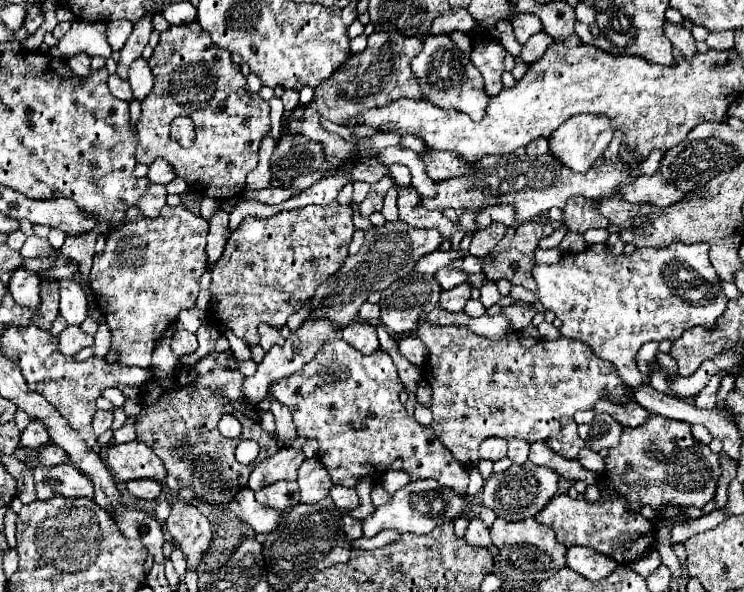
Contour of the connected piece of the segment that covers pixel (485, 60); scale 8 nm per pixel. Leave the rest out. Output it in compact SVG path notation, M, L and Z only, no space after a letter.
M487 33L473 35L473 51L469 53L469 59L481 71L485 81L485 91L489 91L491 97L503 89L501 83L501 75L505 71L503 57L505 57L505 47L493 41L491 35Z

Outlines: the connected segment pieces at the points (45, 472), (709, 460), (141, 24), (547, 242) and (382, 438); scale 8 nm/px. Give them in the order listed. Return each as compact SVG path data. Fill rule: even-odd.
M55 465L55 467L37 467L37 497L49 499L53 495L63 497L89 497L93 499L93 483L87 475L77 471L73 465Z
M661 415L651 417L641 427L625 427L621 433L621 443L609 449L605 457L605 471L601 475L601 489L613 489L617 495L625 497L631 511L641 511L643 505L651 505L657 515L667 511L667 507L687 509L703 507L715 497L717 479L721 475L721 455L711 451L709 445L699 443L689 429L689 423L675 419L665 419ZM625 471L637 471L645 475L645 487L625 485Z
M145 15L141 17L135 27L133 27L133 33L129 35L125 47L121 49L121 59L117 63L117 75L121 79L129 79L129 65L141 57L141 51L143 47L149 43L149 35L151 35L153 27L151 27L151 15Z
M563 225L563 227L561 227L559 231L555 231L551 237L543 237L537 247L539 247L539 249L553 249L553 247L557 247L557 245L563 241L565 233L567 233L567 227Z
M335 339L325 343L325 347L309 363L305 363L301 371L285 379L279 379L277 383L271 383L269 389L279 403L289 407L299 435L313 437L319 441L317 457L329 471L329 477L335 485L355 487L357 479L365 475L377 479L383 475L383 471L389 467L393 459L401 459L403 471L407 475L417 479L435 479L437 483L441 483L441 487L449 487L453 493L467 493L469 471L461 467L461 463L457 463L453 455L449 455L449 451L433 435L433 429L417 423L417 419L409 415L405 405L399 401L403 385L399 381L393 359L385 351L377 349L371 355L361 355L343 339Z

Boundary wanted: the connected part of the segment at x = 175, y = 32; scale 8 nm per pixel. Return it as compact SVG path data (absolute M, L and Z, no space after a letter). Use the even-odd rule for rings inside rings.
M197 21L171 25L163 31L149 59L149 67L155 85L141 101L137 163L151 165L157 159L167 161L189 183L191 191L201 197L227 201L243 195L245 177L257 167L259 145L269 133L269 103L247 89L245 77L233 67L229 53L219 49L209 39L209 33L201 31ZM181 115L191 117L197 131L195 143L189 149L183 149L169 137L171 121Z

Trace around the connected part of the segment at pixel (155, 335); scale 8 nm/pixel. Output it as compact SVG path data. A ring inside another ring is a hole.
M165 205L157 219L145 219L137 209L129 209L125 221L121 229L107 235L103 253L93 257L89 279L97 297L97 309L111 329L109 351L117 353L117 363L149 367L151 353L163 331L175 323L183 309L195 307L201 291L199 277L207 267L207 221L183 205Z

